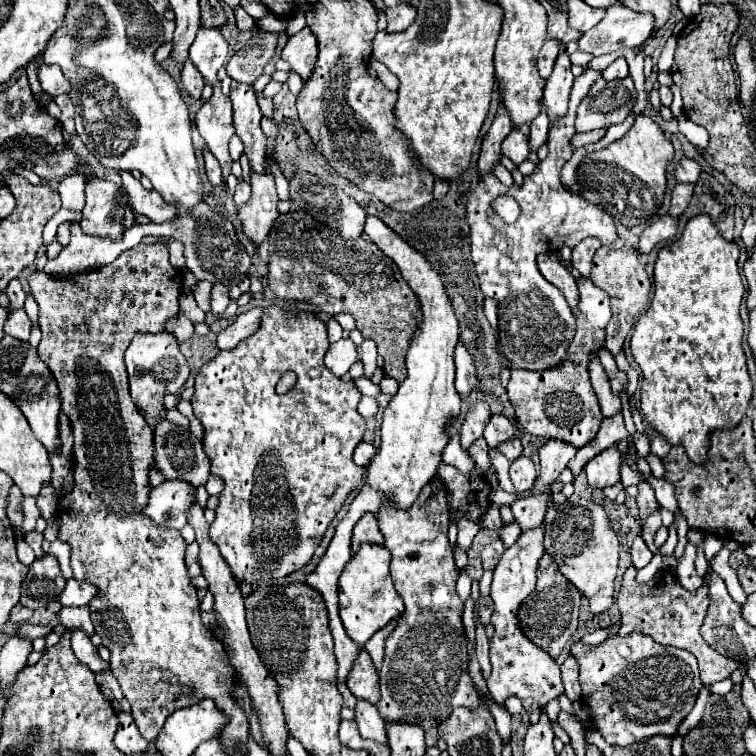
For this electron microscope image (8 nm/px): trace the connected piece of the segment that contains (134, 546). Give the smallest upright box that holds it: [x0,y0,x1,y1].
[27,260,249,754]

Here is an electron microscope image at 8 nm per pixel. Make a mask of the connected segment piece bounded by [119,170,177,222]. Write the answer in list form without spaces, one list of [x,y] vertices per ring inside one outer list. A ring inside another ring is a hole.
[[[121,170],[119,176],[123,178],[123,186],[129,194],[129,206],[133,212],[151,218],[151,222],[167,222],[175,218],[177,208],[167,204],[161,194],[157,194],[157,190],[145,190],[141,182],[127,170]]]

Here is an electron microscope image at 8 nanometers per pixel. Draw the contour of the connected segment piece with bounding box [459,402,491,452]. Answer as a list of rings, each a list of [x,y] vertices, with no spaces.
[[[477,402],[477,404],[469,410],[469,414],[467,414],[467,418],[463,420],[463,426],[461,426],[459,431],[459,434],[461,434],[461,446],[466,452],[473,446],[473,442],[475,442],[477,438],[483,436],[483,430],[485,430],[489,418],[491,418],[489,406],[487,406],[485,402]]]

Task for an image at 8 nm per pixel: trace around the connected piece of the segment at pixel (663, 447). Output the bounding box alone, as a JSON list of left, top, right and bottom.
[651,436,671,459]

